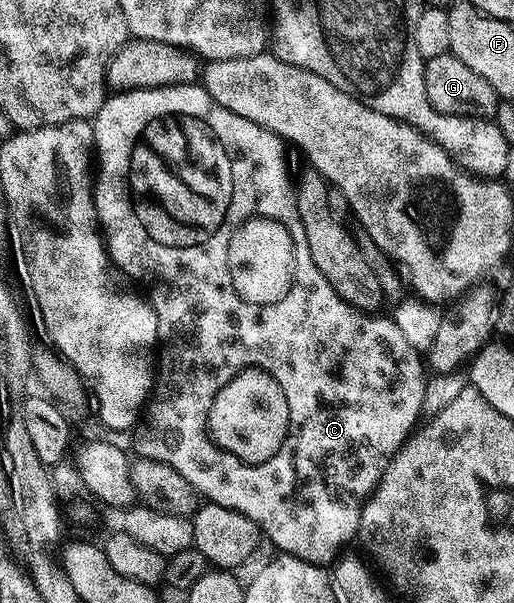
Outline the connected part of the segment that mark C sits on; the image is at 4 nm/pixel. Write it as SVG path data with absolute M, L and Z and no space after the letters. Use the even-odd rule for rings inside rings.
M199 83L175 84L170 88L136 88L132 92L116 92L115 94L109 95L107 99L105 99L104 104L97 110L94 119L91 121L91 126L92 143L94 145L94 160L95 163L96 160L98 163L100 163L100 169L95 169L94 172L96 219L99 227L106 233L106 247L108 250L108 255L111 263L115 265L119 271L121 268L121 270L125 272L123 275L127 277L129 281L137 280L137 282L145 288L143 291L146 293L146 299L148 303L151 304L154 314L158 318L158 334L156 335L156 339L158 341L158 375L155 377L152 386L152 394L148 397L148 403L134 429L134 435L136 435L136 437L133 438L132 444L134 447L136 447L135 455L137 457L145 456L154 462L162 462L166 466L174 466L174 470L178 470L178 474L182 474L182 478L186 478L186 482L190 482L190 486L196 489L197 493L199 493L199 495L203 497L205 501L217 504L218 506L226 506L230 510L238 510L238 514L246 514L246 518L250 518L250 522L254 522L260 527L263 539L267 541L267 543L269 540L269 542L276 547L276 550L279 550L281 553L283 553L283 555L293 556L294 558L305 560L311 564L318 564L321 566L331 565L333 561L335 561L337 557L343 553L340 551L342 551L343 548L351 542L351 540L355 541L357 539L360 530L360 515L364 509L365 500L372 495L372 491L378 486L378 482L382 478L382 474L386 470L386 466L391 462L393 456L396 455L396 451L403 446L403 444L408 440L409 436L412 435L414 429L417 427L418 421L421 419L422 413L424 412L424 391L426 390L428 382L426 379L426 364L422 359L421 353L416 351L413 346L410 346L410 344L406 342L405 335L402 334L402 331L400 331L392 318L389 318L387 315L384 317L380 316L381 314L369 314L360 311L359 308L350 306L345 300L343 300L342 297L340 297L340 295L338 295L338 293L336 293L334 286L330 286L330 282L326 278L322 278L322 270L312 270L312 274L310 274L310 266L308 266L308 270L304 270L304 274L300 274L300 276L298 276L298 278L306 278L306 284L310 284L310 286L308 286L310 290L298 290L298 298L292 298L292 306L310 306L310 308L292 308L292 314L280 314L280 320L264 320L264 322L262 322L262 320L256 320L256 308L248 308L246 304L242 304L242 302L240 302L240 300L234 296L234 292L232 292L232 284L230 284L230 276L228 276L230 272L226 270L226 264L228 264L228 252L232 254L234 250L240 250L240 248L242 248L240 244L232 244L232 248L228 248L228 244L230 244L230 234L238 236L238 230L234 230L234 228L240 228L240 226L242 226L242 220L244 220L246 216L250 216L250 214L268 216L268 226L264 226L264 228L262 228L262 226L252 226L252 230L250 230L250 226L244 226L244 240L246 240L246 242L244 242L244 250L254 250L254 248L256 248L256 236L258 236L260 232L262 232L262 234L260 234L260 240L258 240L260 244L262 244L262 238L264 238L264 236L268 238L268 234L270 234L274 228L276 228L276 232L278 232L278 228L280 228L280 226L278 226L278 224L276 224L272 218L280 218L280 222L284 220L284 224L288 224L288 230L298 230L296 223L299 222L300 219L298 218L298 206L296 205L294 176L291 176L291 174L288 173L288 164L286 161L284 161L284 148L286 149L286 141L284 141L281 136L274 134L270 130L266 130L262 126L258 126L254 122L250 122L250 118L242 118L242 114L234 114L234 110L226 110L226 106L222 106L218 102L214 102L214 98L210 98L210 94ZM236 370L266 372L266 374L268 374L268 376L270 376L270 378L272 378L272 380L274 380L274 382L280 386L280 392L284 392L284 390L288 392L288 398L290 398L290 404L292 404L290 440L288 440L288 442L286 442L286 444L284 444L280 450L276 450L276 456L274 456L270 462L264 462L264 464L260 464L258 468L244 468L244 466L240 466L240 464L238 464L238 462L236 462L232 456L228 456L228 454L220 454L218 450L214 450L214 448L212 448L212 446L206 442L206 438L204 438L204 430L202 430L202 428L204 428L204 416L206 416L206 412L208 412L208 410L212 410L212 408L214 408L214 402L216 402L216 398L218 398L218 396L214 396L214 394L216 394L216 390L218 390L218 388L220 388L220 384L222 384L222 382L224 382L224 380L226 380L230 374L234 374Z

